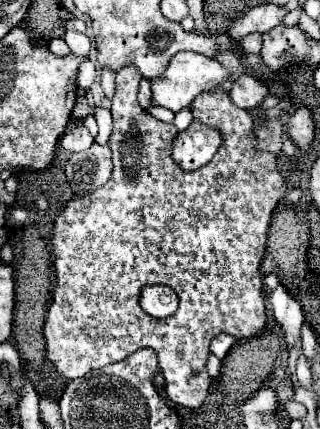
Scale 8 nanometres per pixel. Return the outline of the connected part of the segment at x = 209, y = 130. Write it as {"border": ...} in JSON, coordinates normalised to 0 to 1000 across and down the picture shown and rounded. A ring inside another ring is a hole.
{"border":[[[603,282],[541,324],[541,375],[572,399],[609,399],[647,385],[691,343],[691,310],[641,287]]]}

